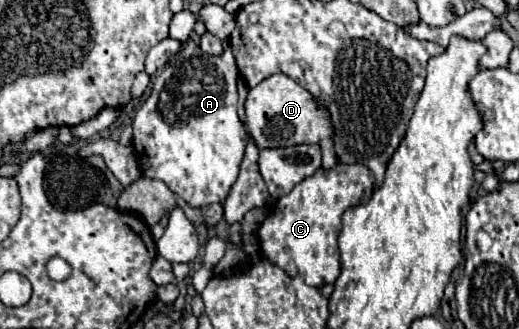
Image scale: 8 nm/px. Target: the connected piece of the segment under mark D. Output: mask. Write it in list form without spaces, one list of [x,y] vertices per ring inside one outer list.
[[[284,73],[270,75],[260,85],[252,87],[246,99],[246,127],[258,147],[286,147],[286,145],[320,145],[322,165],[332,167],[338,161],[334,151],[334,131],[328,109],[320,107],[316,97]]]

